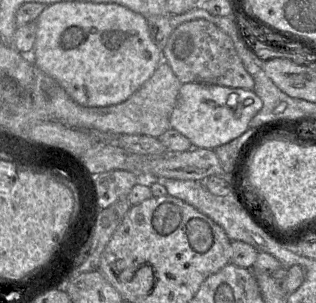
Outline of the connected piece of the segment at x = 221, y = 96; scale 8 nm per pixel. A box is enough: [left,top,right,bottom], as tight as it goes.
[170,83,262,149]

